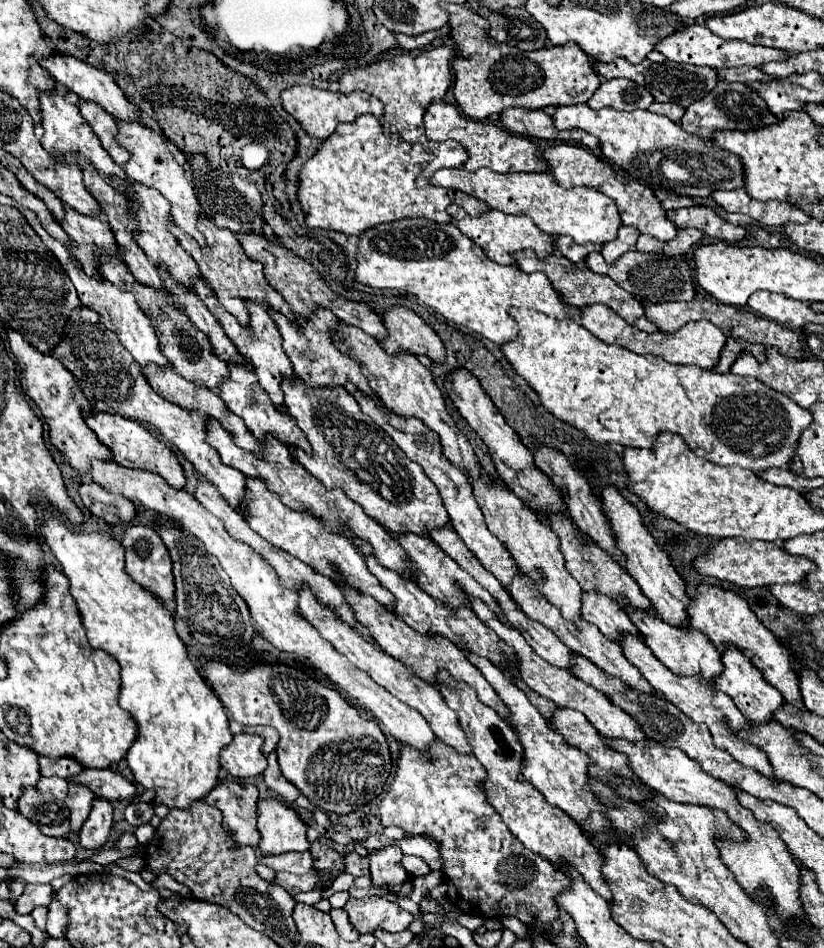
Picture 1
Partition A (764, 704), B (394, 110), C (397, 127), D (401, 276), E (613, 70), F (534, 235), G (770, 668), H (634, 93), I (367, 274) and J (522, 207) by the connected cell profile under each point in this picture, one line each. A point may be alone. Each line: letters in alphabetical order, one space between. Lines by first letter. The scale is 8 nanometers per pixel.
A
B C
D I
E
F
G
H
J

